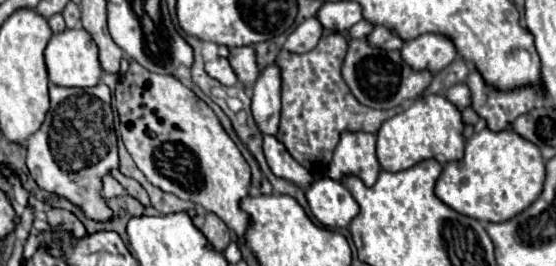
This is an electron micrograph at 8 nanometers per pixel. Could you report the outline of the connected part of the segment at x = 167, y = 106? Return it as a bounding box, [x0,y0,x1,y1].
[115,61,251,239]

